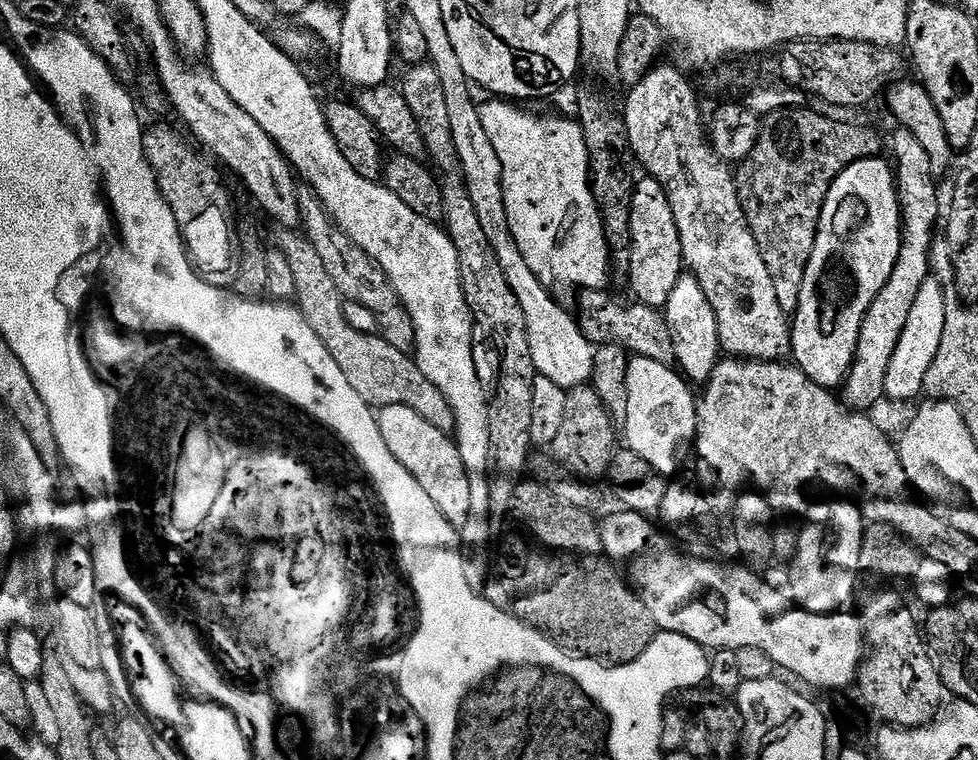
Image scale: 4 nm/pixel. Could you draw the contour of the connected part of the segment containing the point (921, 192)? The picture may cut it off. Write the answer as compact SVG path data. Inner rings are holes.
M897 127L896 133L892 136L892 152L896 155L894 159L894 175L898 185L898 195L900 198L900 250L898 252L898 262L894 268L894 274L890 276L890 282L886 282L886 286L882 288L882 294L878 294L878 298L874 300L874 306L870 306L870 310L866 314L866 318L860 327L860 338L856 347L856 358L852 363L852 369L848 372L848 379L842 385L843 403L849 408L862 413L867 413L868 408L875 406L879 400L885 399L884 387L886 386L886 374L890 370L890 358L894 358L894 350L898 350L898 342L902 338L902 330L906 330L906 322L910 319L910 310L914 306L914 302L918 299L918 290L922 290L922 286L932 272L932 246L937 239L936 223L941 223L942 208L940 212L940 192L936 189L936 180L938 174L934 170L934 166L930 166L930 154L926 154L926 150L922 146L922 142L918 142L918 138L908 128Z

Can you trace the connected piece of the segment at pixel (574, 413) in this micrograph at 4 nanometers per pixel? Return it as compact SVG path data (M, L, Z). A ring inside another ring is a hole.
M591 383L567 389L567 393L566 419L562 421L558 438L554 438L551 455L556 455L557 462L571 475L589 482L599 481L599 476L600 479L607 477L608 467L617 447L615 444L618 432L612 423L612 415Z

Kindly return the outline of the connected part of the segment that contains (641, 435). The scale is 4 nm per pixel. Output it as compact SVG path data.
M632 356L628 361L626 374L626 422L622 426L622 436L628 439L627 447L634 454L642 454L654 470L658 470L666 478L672 478L681 471L680 463L684 455L689 455L696 439L696 405L697 397L692 397L689 381L675 367L654 362L645 356Z

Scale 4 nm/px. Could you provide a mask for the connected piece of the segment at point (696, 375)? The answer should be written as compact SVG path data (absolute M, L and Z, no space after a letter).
M690 272L680 276L665 304L664 313L667 324L671 326L677 365L689 381L693 383L696 381L698 384L707 383L720 358L720 335L717 315L696 276Z

